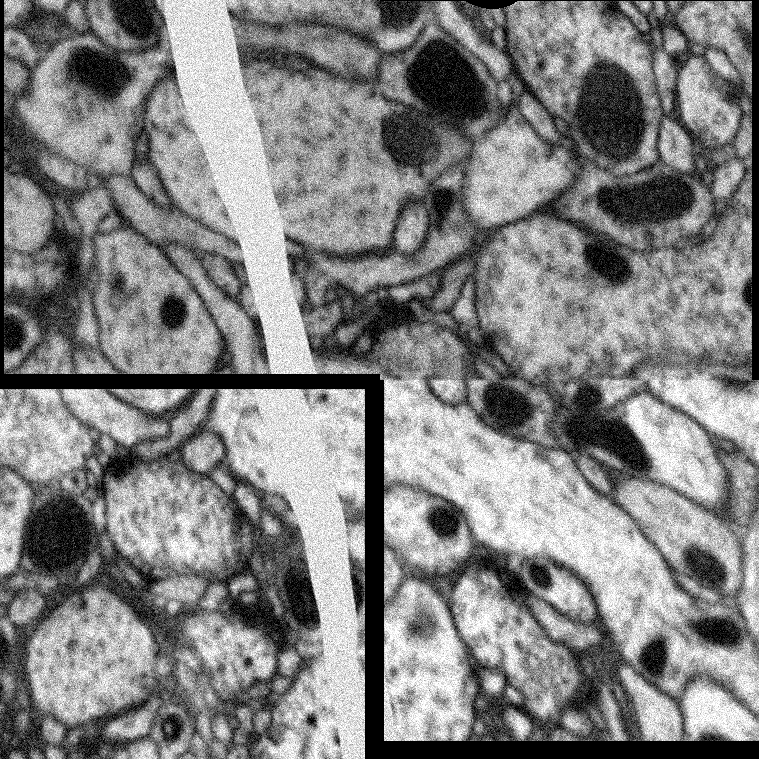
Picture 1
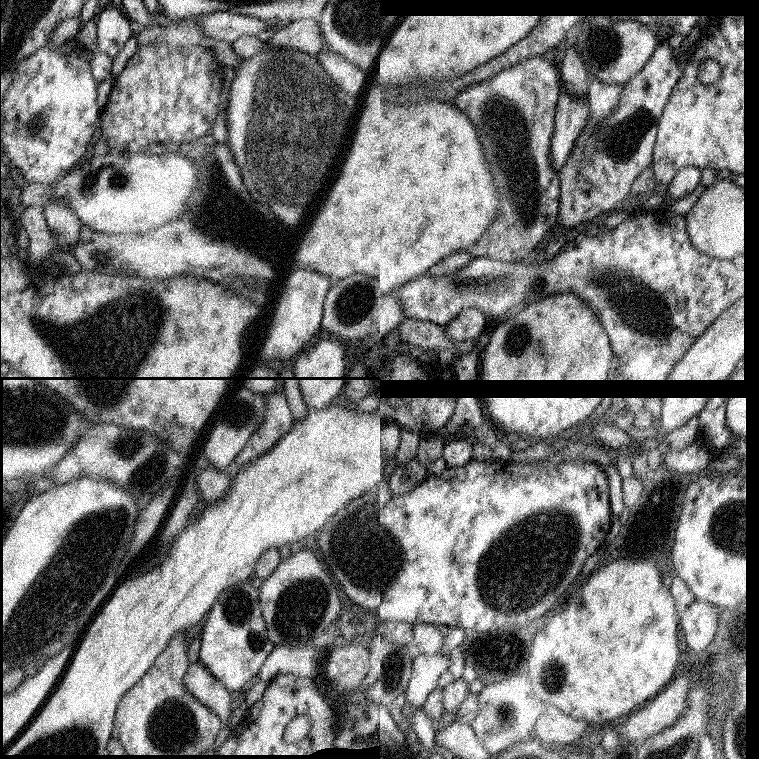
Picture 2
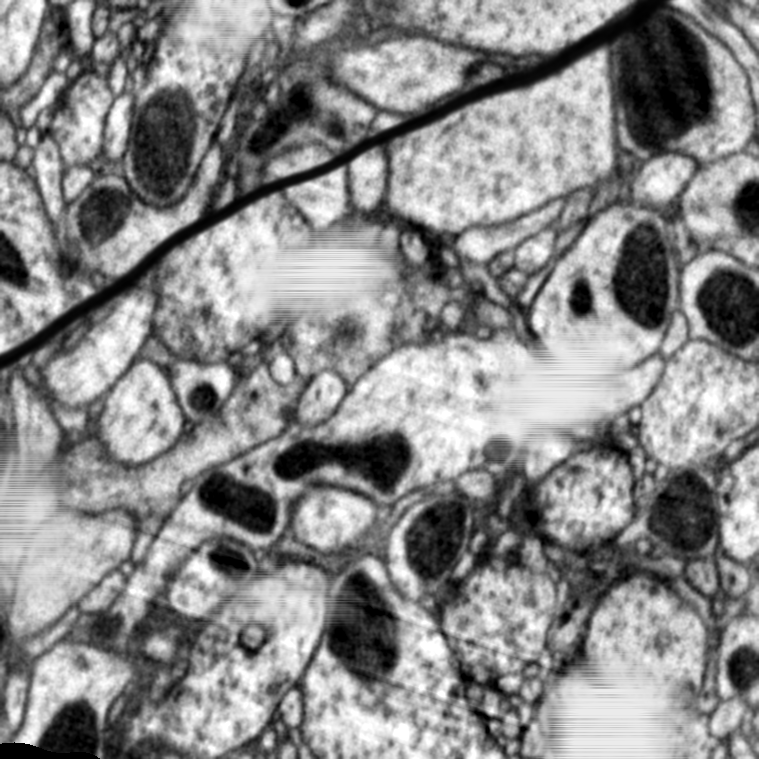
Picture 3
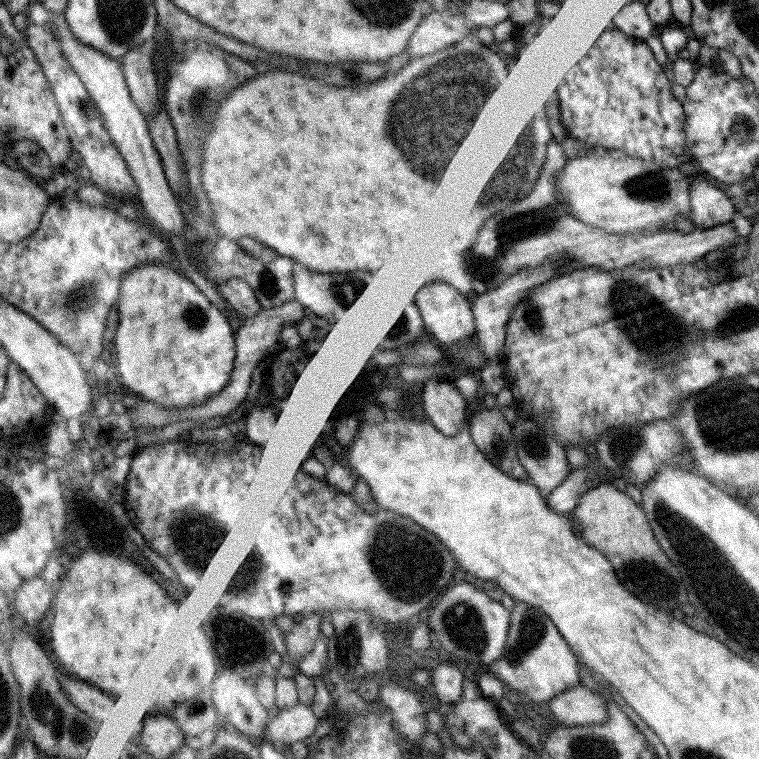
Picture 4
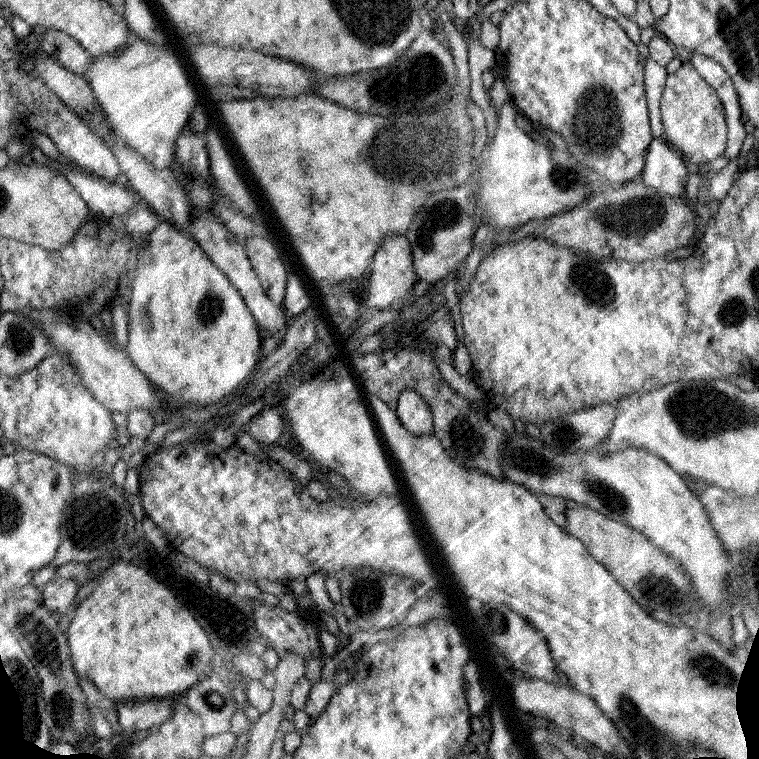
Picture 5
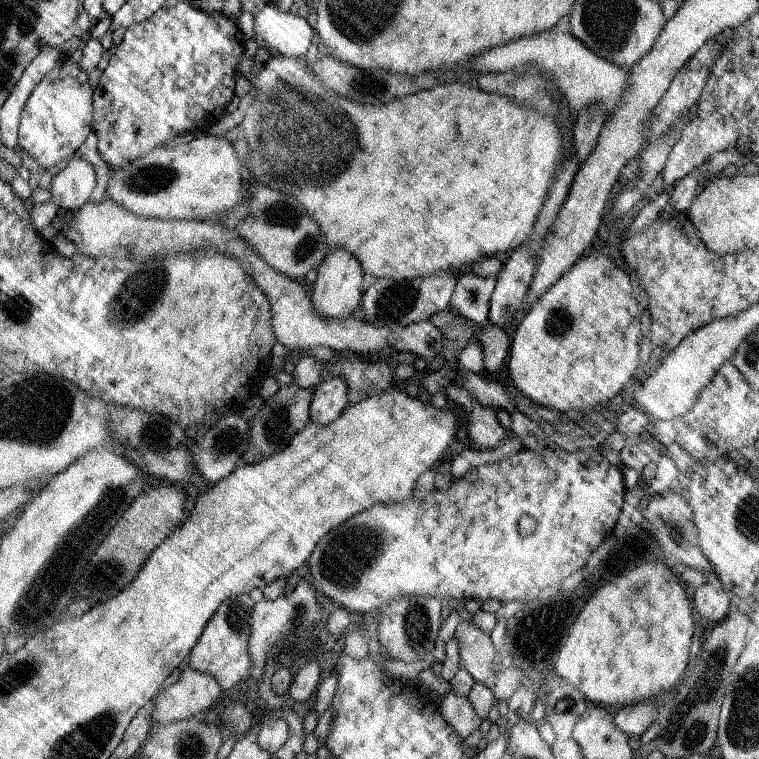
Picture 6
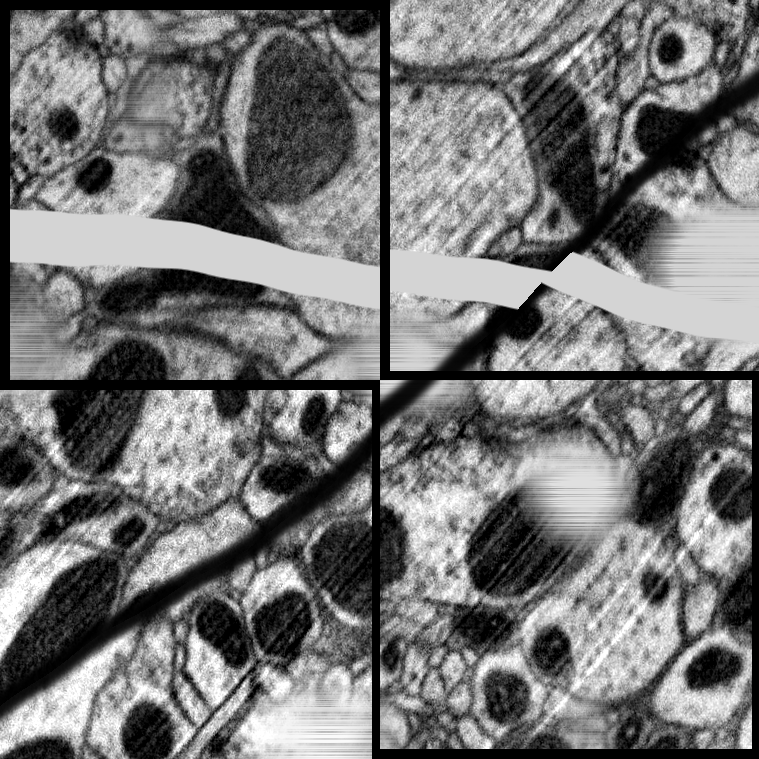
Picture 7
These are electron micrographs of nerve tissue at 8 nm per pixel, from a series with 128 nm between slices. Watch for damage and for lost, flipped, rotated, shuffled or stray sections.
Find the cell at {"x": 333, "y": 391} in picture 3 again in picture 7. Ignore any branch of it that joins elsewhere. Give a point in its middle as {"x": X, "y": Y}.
{"x": 346, "y": 440}

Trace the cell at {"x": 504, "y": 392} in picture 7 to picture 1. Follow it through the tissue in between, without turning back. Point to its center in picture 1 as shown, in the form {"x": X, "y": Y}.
{"x": 155, "y": 329}

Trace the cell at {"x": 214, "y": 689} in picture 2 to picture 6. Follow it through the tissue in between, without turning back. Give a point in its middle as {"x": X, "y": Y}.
{"x": 194, "y": 692}

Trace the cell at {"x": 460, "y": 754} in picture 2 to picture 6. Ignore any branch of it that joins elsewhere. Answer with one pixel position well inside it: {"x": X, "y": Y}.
{"x": 456, "y": 712}

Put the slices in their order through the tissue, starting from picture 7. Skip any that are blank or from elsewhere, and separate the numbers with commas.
7, 2, 4, 6, 5, 1, 3

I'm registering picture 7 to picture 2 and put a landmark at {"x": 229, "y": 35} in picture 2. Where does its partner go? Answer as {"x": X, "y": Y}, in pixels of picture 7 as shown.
{"x": 234, "y": 34}

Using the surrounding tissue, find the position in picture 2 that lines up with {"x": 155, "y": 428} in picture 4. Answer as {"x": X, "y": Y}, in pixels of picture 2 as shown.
{"x": 573, "y": 448}

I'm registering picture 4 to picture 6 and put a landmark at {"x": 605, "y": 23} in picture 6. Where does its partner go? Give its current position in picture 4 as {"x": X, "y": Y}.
{"x": 131, "y": 9}

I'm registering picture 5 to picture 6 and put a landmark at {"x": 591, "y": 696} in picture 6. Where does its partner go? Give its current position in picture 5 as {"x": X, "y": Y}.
{"x": 179, "y": 690}

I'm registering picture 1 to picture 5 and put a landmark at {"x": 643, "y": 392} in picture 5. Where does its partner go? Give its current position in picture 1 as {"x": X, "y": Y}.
{"x": 671, "y": 379}

